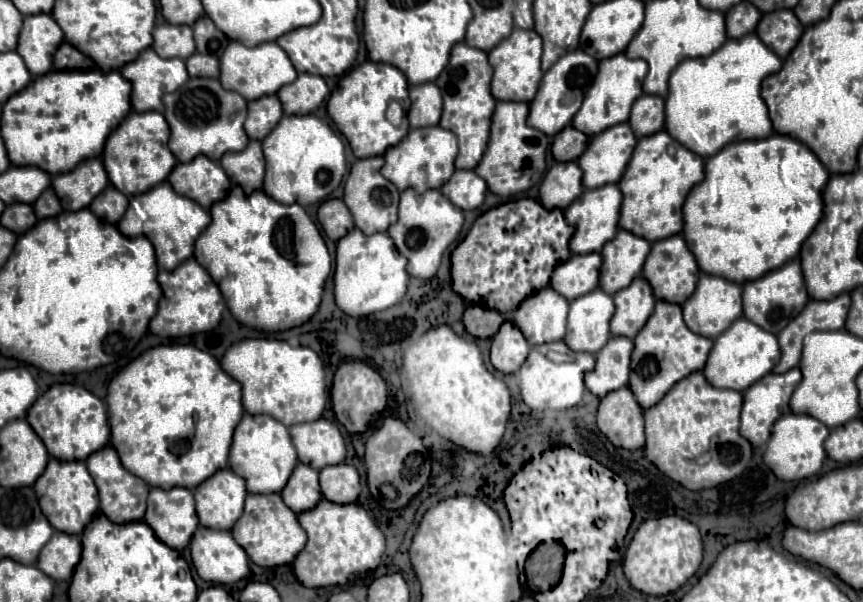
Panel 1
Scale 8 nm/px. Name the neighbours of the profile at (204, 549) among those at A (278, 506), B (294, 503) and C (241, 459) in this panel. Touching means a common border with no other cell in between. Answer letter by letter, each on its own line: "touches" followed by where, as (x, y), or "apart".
A: touches (240, 544)
B: apart
C: apart

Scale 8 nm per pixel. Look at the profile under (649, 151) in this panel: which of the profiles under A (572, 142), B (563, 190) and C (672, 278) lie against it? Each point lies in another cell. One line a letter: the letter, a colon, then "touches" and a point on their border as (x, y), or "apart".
A: apart
B: apart
C: touches (666, 238)

